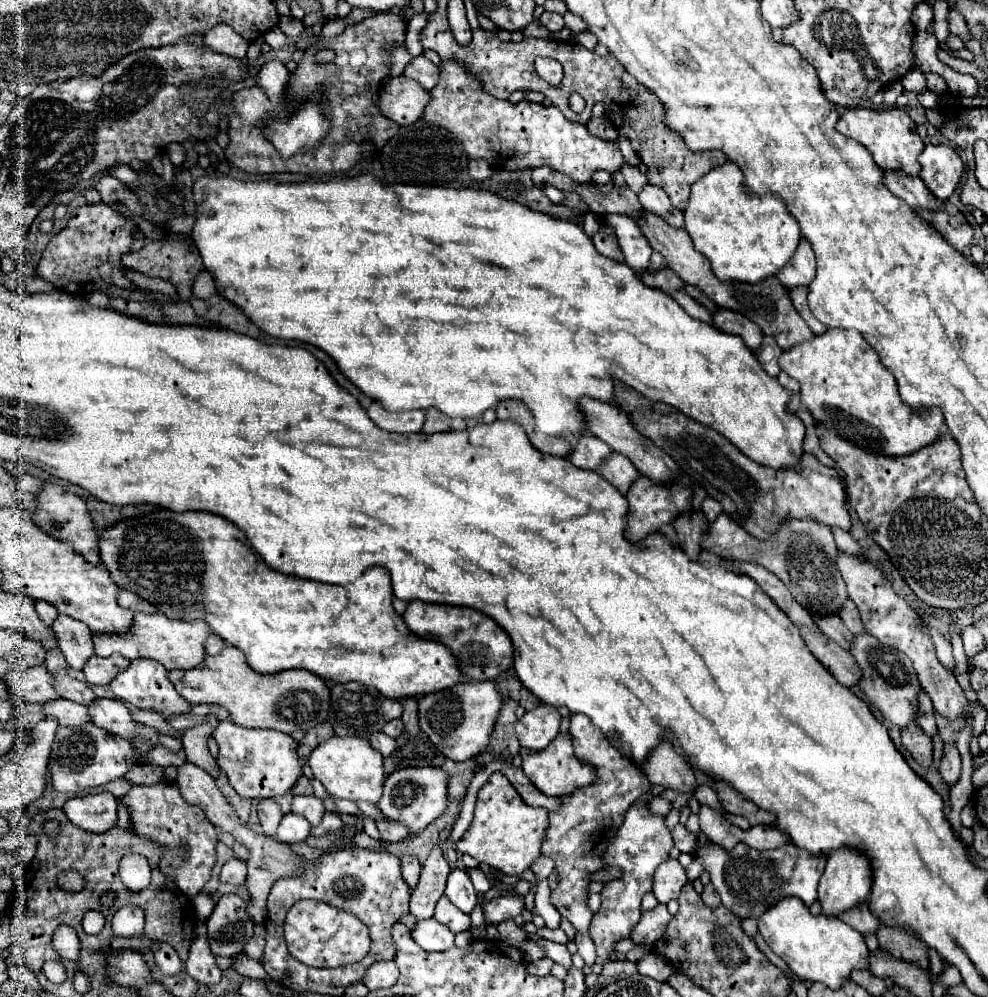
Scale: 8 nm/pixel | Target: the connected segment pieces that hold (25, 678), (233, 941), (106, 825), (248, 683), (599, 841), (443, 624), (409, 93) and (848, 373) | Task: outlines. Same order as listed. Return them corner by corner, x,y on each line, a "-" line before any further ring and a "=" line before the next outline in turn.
44,666
10,670
2,678
2,682
8,686
12,700
18,704
28,704
28,702
46,704
46,702
58,698
56,690
52,686
52,676
48,674
48,670
=
224,894
206,920
206,928
216,956
236,956
252,938
254,922
246,914
246,902
238,894
=
100,792
68,800
64,804
64,812
74,826
102,834
116,824
116,806
118,800
110,792
=
226,646
220,654
210,656
206,654
204,662
196,668
190,670
170,670
168,672
168,680
174,684
176,692
186,698
190,704
216,704
222,706
230,712
230,720
238,726
244,728
270,728
270,730
278,730
278,732
308,732
312,726
320,724
326,720
326,710
330,706
330,690
324,684
322,678
318,678
316,674
310,674
308,670
284,670
278,674
258,674
254,672
248,664
244,654
240,654
238,648
=
584,714
570,716
570,736
574,742
574,754
580,762
590,764
596,770
596,782
590,786
578,788
568,796
560,796
560,810
548,814
548,834
544,838
542,854
554,860
554,872
558,876
558,888
550,890
552,906
572,922
576,928
576,946
578,954
586,960
588,966
596,962
594,942
588,934
588,926
592,920
592,912
588,908
588,884
590,874
604,868
604,852
608,842
616,836
616,830
624,822
626,810
632,802
644,794
654,790
648,778
640,772
640,768
616,750
608,738
604,738
602,730
=
410,602
404,612
406,626
420,636
422,640
432,640
448,646
464,674
466,680
482,682
494,680
502,672
506,672
514,662
514,648
510,636
486,614
474,608
460,608
448,604
426,604
426,602
=
406,76
390,78
384,84
384,88
378,92
378,100
376,100
382,116
386,116
388,120
400,126
408,126
416,122
422,116
428,102
430,102
430,94
422,90
418,82
=
828,328
824,334
814,336
808,342
800,342
790,350
784,350
780,356
780,368
790,378
800,382
800,400
818,422
822,422
848,442
870,452
880,452
888,456
912,454
932,444
944,430
944,418
940,410
912,410
912,406
902,402
894,376
880,364
880,358
864,342
864,338
856,334
856,330

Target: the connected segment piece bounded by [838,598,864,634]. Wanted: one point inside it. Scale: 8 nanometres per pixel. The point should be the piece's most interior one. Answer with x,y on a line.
849,613

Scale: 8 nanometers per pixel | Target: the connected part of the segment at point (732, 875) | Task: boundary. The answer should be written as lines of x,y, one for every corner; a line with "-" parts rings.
708,844
706,848
698,848
694,858
704,866
704,870
710,872
710,880
714,890
720,894
722,904
740,918
760,918
760,914
784,896
798,896
806,906
814,904
818,880
826,866
824,854
808,854
808,850
800,850
792,844
766,852
758,852
744,844
738,844
732,852
726,852
716,844

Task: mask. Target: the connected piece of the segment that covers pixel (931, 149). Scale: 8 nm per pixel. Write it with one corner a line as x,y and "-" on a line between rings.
926,144
924,152
918,156
918,162
922,166
920,178
928,190
940,200
950,198
964,172
964,162
956,150
946,144

